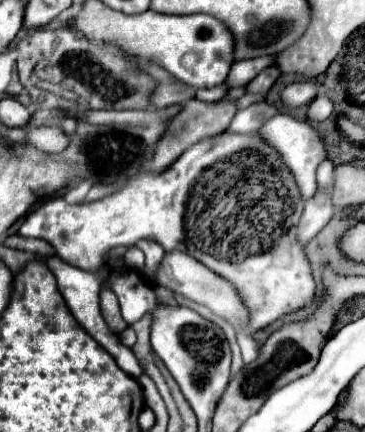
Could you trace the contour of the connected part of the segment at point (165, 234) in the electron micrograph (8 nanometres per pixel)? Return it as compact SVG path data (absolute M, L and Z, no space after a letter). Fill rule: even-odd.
M219 133L217 137L203 139L189 147L165 173L143 173L131 179L129 185L93 203L65 203L63 197L47 199L37 211L27 215L19 229L23 237L39 237L49 241L57 255L83 269L97 271L103 265L103 255L119 245L133 247L141 239L153 239L167 251L185 251L205 267L213 269L217 275L229 279L237 289L243 305L249 309L251 333L275 323L283 315L295 313L315 299L315 281L311 275L311 265L305 253L305 245L297 241L297 221L303 213L303 199L299 195L293 175L283 165L277 151L261 141L261 137L239 135L239 133Z

